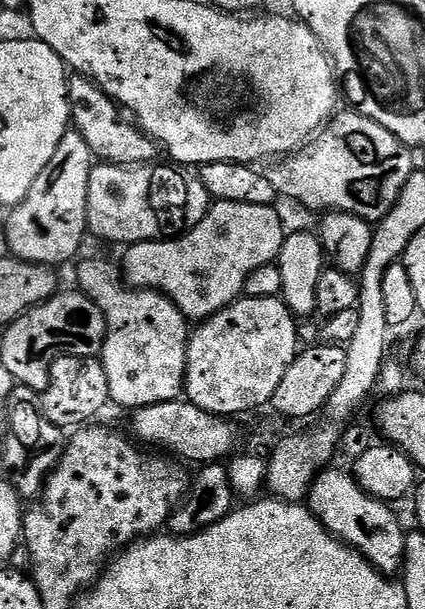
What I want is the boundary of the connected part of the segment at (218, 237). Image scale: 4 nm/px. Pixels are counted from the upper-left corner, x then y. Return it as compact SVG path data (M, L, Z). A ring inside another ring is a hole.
M220 200L210 208L208 215L189 232L164 241L140 241L138 245L128 246L124 253L124 280L135 289L156 289L158 293L164 293L177 304L183 316L193 323L209 320L218 311L238 300L245 292L247 275L251 271L255 271L257 265L276 262L280 253L279 264L285 280L283 290L285 304L293 310L298 318L314 316L317 313L319 279L321 272L327 267L325 250L322 249L320 236L316 232L290 233L286 236L278 228L276 208ZM245 233L249 236L250 243L253 244L250 249L245 249Z

